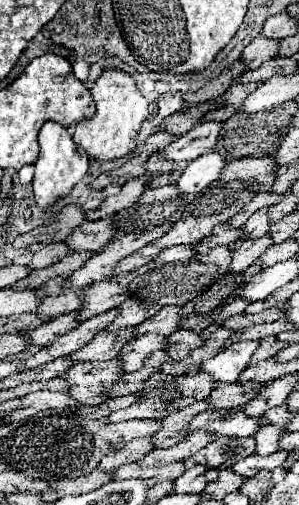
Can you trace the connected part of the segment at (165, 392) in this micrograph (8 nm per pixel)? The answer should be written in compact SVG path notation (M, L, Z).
M155 373L147 383L145 383L145 391L137 393L141 397L139 403L133 403L127 409L115 411L111 413L111 421L127 421L127 419L165 419L175 411L185 409L187 405L193 405L195 401L201 401L205 397L211 395L211 391L217 387L217 381L211 381L209 373L185 373L185 375L163 375L163 373Z

